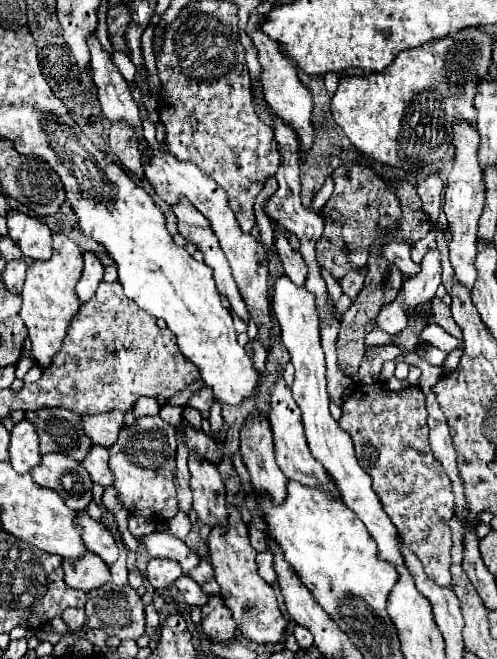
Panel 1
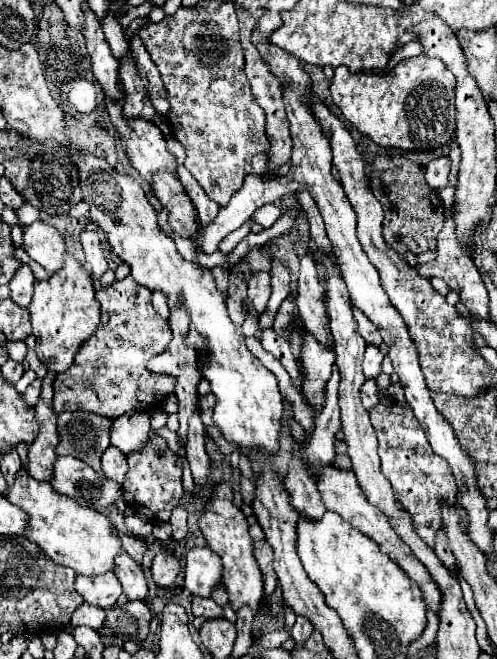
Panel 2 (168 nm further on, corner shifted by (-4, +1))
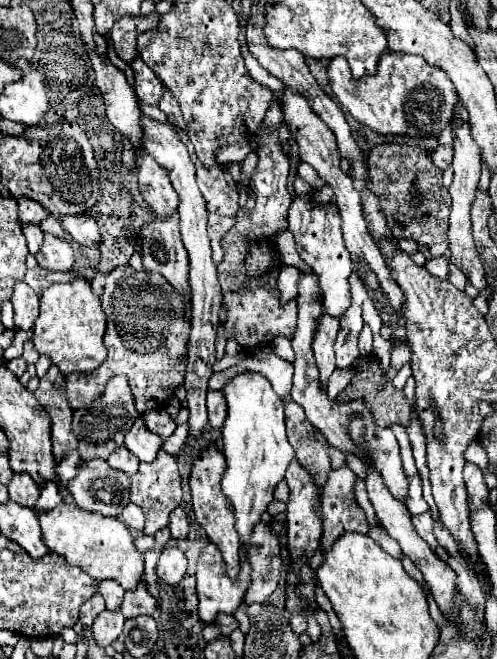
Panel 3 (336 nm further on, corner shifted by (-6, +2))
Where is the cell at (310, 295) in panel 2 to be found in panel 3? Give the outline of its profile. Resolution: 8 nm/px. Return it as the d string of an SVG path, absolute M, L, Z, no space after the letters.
M320 316L318 320L318 330L314 336L314 354L316 354L316 366L320 370L320 386L328 386L328 378L334 372L334 340L338 332L339 320L332 316Z

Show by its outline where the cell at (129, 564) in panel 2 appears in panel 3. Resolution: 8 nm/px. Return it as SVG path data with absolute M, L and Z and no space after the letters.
M144 582L136 588L136 590L128 590L124 594L124 602L122 602L122 614L126 620L142 616L142 614L154 614L158 602L146 592Z

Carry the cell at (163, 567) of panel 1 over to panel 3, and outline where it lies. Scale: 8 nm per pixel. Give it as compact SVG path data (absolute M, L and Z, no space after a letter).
M176 546L164 548L164 552L160 554L156 572L164 582L178 584L186 576L186 556L184 556L184 552Z

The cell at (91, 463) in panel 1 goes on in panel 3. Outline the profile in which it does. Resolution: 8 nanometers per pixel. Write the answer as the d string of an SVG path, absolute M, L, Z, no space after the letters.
M120 446L118 450L114 450L114 452L110 454L108 464L110 464L112 468L118 468L118 470L126 472L128 476L132 476L132 474L136 474L140 460L138 460L126 446Z

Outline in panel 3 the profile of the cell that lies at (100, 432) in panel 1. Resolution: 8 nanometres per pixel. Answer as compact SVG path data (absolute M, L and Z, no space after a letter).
M138 418L132 426L132 430L126 434L126 448L140 458L140 462L152 462L162 446L162 438L154 432L150 432L142 418Z

